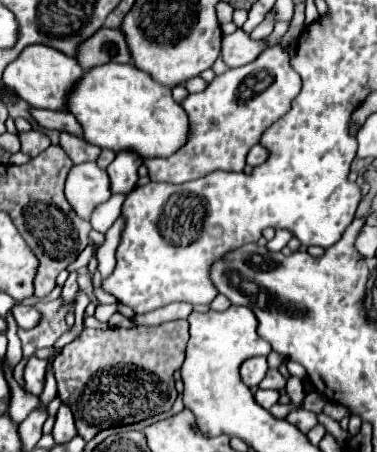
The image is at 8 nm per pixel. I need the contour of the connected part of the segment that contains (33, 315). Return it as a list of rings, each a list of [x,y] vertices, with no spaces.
[[[14,304],[12,306],[12,314],[14,314],[18,326],[24,328],[24,330],[32,330],[32,328],[36,328],[42,322],[42,314],[34,306]]]

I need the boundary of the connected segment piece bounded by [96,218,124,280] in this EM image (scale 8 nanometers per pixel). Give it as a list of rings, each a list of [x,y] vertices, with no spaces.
[[[118,218],[114,222],[114,226],[106,232],[106,240],[104,244],[98,248],[98,254],[96,254],[96,260],[98,260],[98,272],[102,276],[102,280],[106,280],[112,270],[114,270],[114,252],[116,252],[116,246],[118,246],[118,240],[120,240],[120,232],[124,228],[124,220]]]

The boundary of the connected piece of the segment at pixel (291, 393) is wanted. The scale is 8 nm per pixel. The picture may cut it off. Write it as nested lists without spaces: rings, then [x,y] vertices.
[[[290,378],[288,380],[288,384],[286,384],[286,392],[288,392],[288,396],[290,400],[294,402],[297,408],[300,408],[305,397],[304,386],[302,380],[298,380],[298,378]]]

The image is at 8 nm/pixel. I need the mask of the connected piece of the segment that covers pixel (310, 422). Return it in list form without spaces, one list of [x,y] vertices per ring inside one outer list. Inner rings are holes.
[[[304,408],[292,410],[292,412],[286,416],[286,420],[288,420],[290,424],[294,424],[302,434],[308,434],[308,432],[318,424],[316,414],[314,414],[314,412],[308,412],[308,410],[304,410]]]

